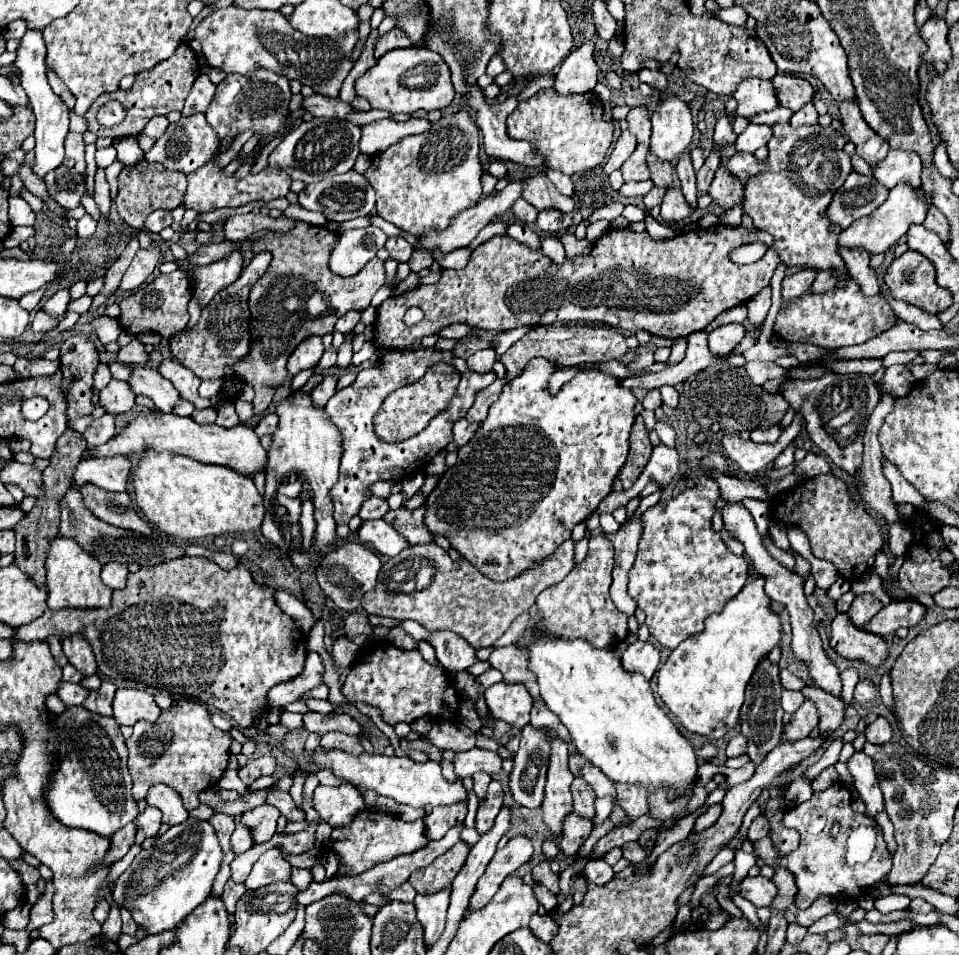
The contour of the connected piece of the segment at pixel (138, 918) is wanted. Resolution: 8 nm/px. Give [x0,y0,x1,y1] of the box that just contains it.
[113,818,223,936]

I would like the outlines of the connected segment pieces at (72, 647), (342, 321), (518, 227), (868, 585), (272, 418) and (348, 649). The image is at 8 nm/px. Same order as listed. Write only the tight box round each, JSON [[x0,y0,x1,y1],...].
[[61,634,97,676],[335,310,361,332],[507,224,539,248],[851,571,891,606],[255,414,277,436],[333,636,357,666]]

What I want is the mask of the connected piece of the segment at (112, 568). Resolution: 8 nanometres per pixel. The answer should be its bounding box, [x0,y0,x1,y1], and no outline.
[101,562,129,590]

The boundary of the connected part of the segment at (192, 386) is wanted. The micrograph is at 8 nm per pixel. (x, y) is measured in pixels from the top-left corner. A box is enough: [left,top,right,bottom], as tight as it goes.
[159,358,214,410]

